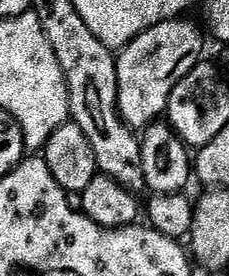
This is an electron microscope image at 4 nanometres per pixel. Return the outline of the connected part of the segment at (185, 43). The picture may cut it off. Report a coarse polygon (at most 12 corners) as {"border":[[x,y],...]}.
{"border":[[161,20],[117,53],[118,113],[169,109],[203,59],[203,29]]}

